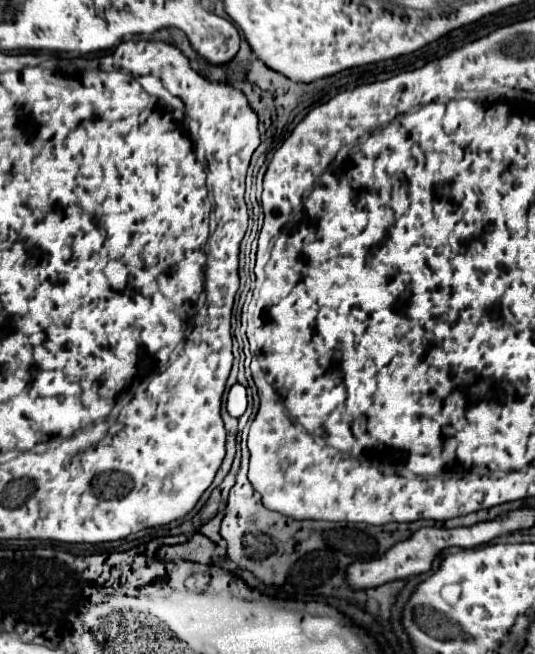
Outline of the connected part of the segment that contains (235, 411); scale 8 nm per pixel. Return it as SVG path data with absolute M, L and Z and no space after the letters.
M236 382L230 388L226 408L228 408L230 416L234 416L234 418L240 418L244 414L244 410L246 410L246 388L240 382Z

